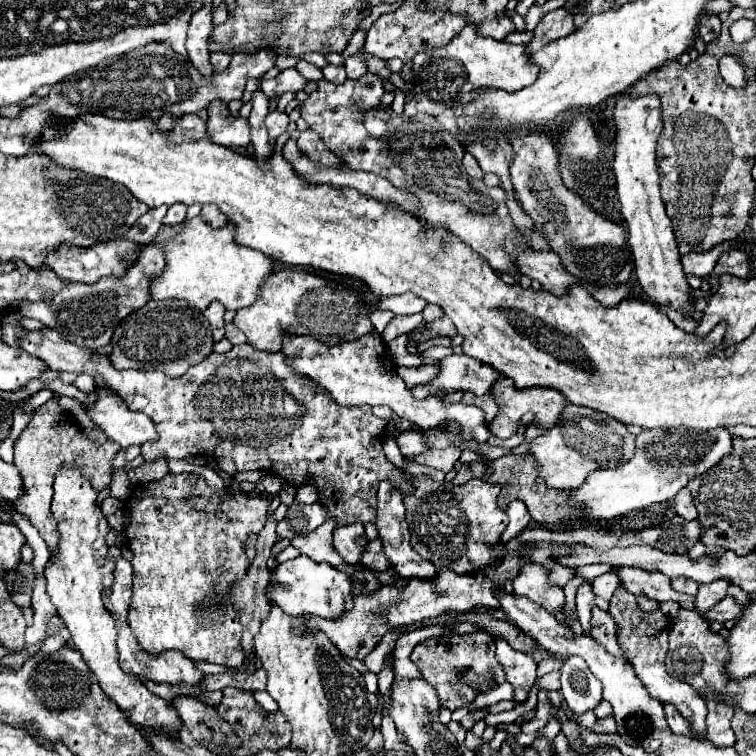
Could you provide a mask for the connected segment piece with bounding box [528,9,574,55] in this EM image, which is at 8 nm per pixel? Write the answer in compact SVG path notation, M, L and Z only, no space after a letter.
M556 9L550 11L534 29L534 39L528 43L528 53L536 53L538 49L542 49L544 45L552 43L554 39L566 37L570 35L570 31L574 31L574 21L572 15L564 9Z

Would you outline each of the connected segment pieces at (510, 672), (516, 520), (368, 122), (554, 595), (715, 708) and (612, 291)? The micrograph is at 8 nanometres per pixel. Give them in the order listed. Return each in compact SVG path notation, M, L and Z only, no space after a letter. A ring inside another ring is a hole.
M500 637L496 639L496 657L506 671L506 681L510 681L516 689L514 701L526 701L528 691L536 681L536 661L528 655L520 655Z
M512 501L508 505L508 509L506 509L506 515L508 515L510 521L508 521L508 525L506 525L506 529L504 529L502 537L500 537L502 543L508 543L512 537L522 533L530 523L530 513L528 513L528 509L526 509L526 505L522 501Z
M367 118L364 121L364 126L371 135L377 136L380 139L382 139L382 137L384 137L384 133L386 133L386 122L379 118Z
M524 561L518 575L512 581L514 593L524 595L530 601L542 605L546 611L554 613L564 605L564 591L550 583L550 569L540 563Z
M706 699L708 705L708 739L714 745L734 745L734 731L730 719L734 709L726 701Z
M627 284L604 286L594 293L594 299L600 301L604 307L614 307L626 299L630 291L631 289Z

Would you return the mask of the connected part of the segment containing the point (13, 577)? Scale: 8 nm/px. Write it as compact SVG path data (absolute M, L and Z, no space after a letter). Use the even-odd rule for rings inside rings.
M20 561L16 569L6 571L4 575L6 575L4 583L12 597L12 603L20 609L32 607L32 589L34 589L34 581L36 581L34 565Z

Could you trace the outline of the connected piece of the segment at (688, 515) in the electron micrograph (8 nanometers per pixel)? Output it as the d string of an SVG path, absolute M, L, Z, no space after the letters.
M686 487L680 489L680 493L674 499L674 505L676 505L676 513L682 515L684 519L694 519L698 515L696 507L692 503L692 495L690 495L690 491Z

